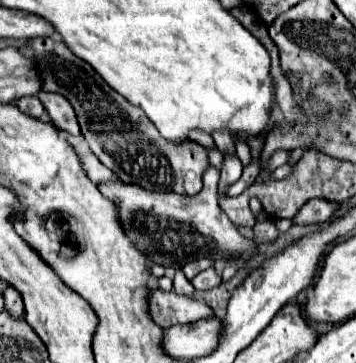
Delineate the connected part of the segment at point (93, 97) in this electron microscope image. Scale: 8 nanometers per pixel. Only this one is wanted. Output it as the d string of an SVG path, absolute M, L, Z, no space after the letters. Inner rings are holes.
M52 37L32 39L30 53L34 55L40 75L44 77L44 91L60 93L70 101L92 153L108 169L112 169L120 181L160 193L186 193L188 197L194 197L202 189L202 175L210 167L208 151L202 145L194 141L186 141L184 145L164 141L142 109L130 105L62 41Z

